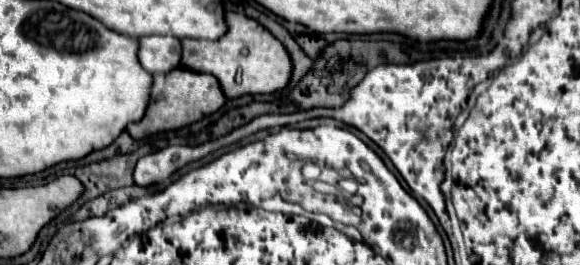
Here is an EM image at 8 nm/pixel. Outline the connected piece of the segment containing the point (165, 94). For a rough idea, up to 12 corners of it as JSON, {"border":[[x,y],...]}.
{"border":[[181,67],[155,73],[133,139],[179,129],[225,103],[219,81]]}

